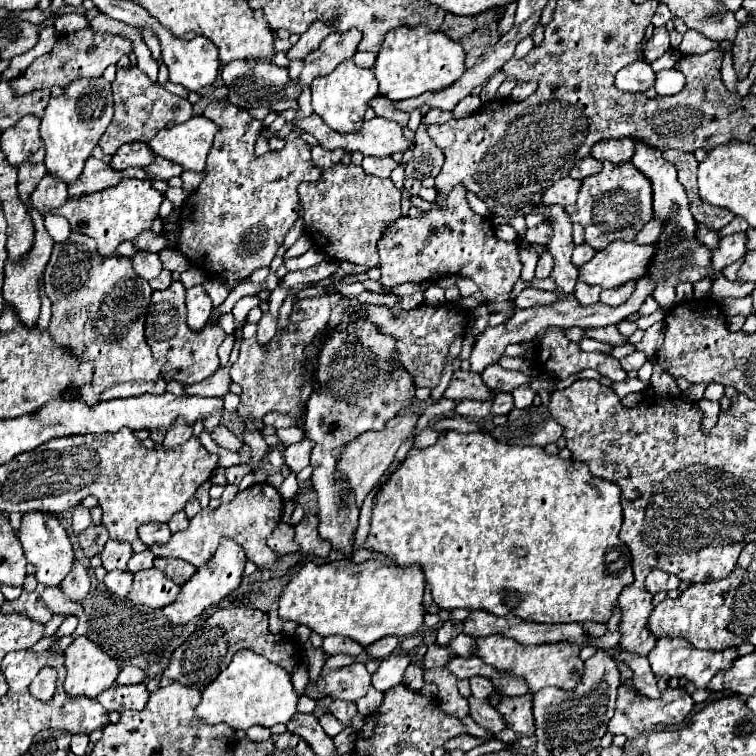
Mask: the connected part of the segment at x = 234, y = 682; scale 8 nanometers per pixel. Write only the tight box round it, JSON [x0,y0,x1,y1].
[197,650,299,730]

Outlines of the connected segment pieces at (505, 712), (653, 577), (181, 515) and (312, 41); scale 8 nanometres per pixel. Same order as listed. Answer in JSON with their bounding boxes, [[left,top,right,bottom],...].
[[495,694,533,736],[645,570,681,594],[169,510,189,532],[287,22,335,60]]

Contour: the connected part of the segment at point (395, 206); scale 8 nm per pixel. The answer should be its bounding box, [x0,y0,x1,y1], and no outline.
[297,162,403,268]

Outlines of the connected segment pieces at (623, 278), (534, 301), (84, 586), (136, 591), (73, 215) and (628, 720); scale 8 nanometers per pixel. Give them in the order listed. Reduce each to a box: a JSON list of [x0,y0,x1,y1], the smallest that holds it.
[[579,240,655,288],[515,288,555,308],[59,558,89,602],[127,568,179,608],[51,178,163,256],[608,684,695,738]]

